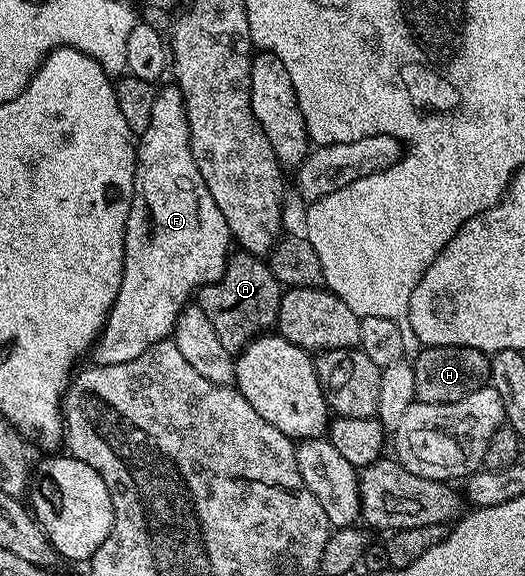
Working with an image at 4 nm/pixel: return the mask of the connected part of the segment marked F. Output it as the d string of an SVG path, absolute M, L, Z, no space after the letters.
M169 85L155 93L152 120L148 120L148 128L144 128L136 142L134 199L124 236L124 272L120 280L120 292L102 326L102 333L92 347L92 362L95 366L128 364L128 360L136 360L136 356L148 352L152 344L167 341L174 333L174 325L183 306L202 287L220 280L226 259L232 253L232 235L228 224L216 200L212 200L212 192L208 192L200 176L200 168L196 168L196 160L192 160L184 96L178 91L177 85Z

